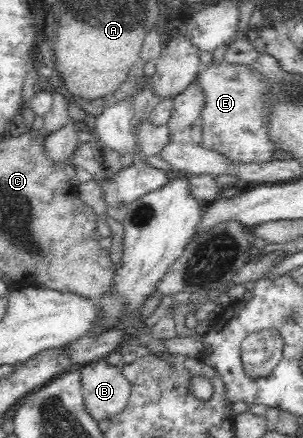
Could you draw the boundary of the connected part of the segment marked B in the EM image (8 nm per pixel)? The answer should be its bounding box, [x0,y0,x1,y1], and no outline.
[79,359,130,421]

